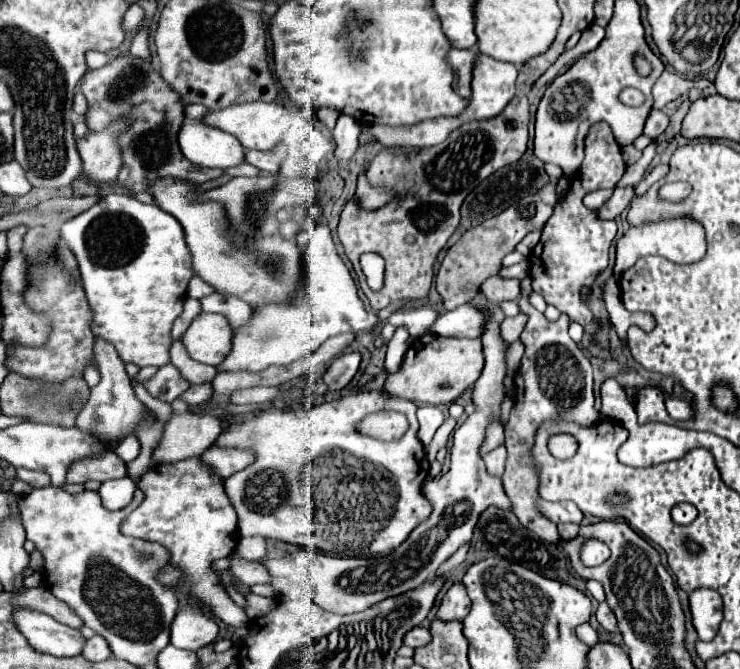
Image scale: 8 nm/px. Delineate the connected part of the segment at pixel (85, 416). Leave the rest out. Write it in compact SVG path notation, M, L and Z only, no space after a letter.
M96 339L94 351L96 351L96 363L98 363L102 379L96 387L92 387L88 403L84 405L84 409L76 417L76 425L78 427L92 427L92 431L96 431L96 435L104 435L104 439L114 437L114 439L122 441L124 437L134 433L134 427L142 417L144 405L134 397L134 391L130 385L132 381L126 375L124 363L116 355L116 349L110 343L104 343L104 339Z

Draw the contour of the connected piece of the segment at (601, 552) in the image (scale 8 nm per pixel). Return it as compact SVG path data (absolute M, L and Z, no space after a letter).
M586 539L580 547L580 559L588 567L604 563L608 559L608 555L610 555L610 549L600 539Z

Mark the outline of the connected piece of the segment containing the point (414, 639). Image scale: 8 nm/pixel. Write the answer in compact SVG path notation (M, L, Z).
M416 627L416 629L408 631L408 635L404 637L404 645L412 647L412 649L424 647L424 645L428 645L430 641L432 641L432 635L430 635L430 631L424 629L424 627Z

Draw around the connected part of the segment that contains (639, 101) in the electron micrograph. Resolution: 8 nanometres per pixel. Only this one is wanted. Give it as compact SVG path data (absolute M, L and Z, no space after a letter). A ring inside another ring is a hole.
M631 87L622 90L619 99L625 105L633 107L642 105L645 100L644 95L640 91Z

